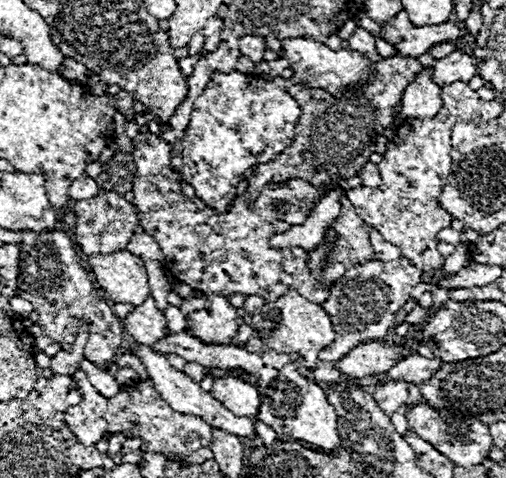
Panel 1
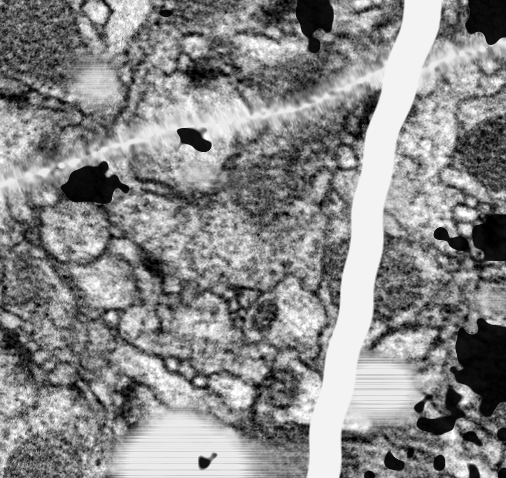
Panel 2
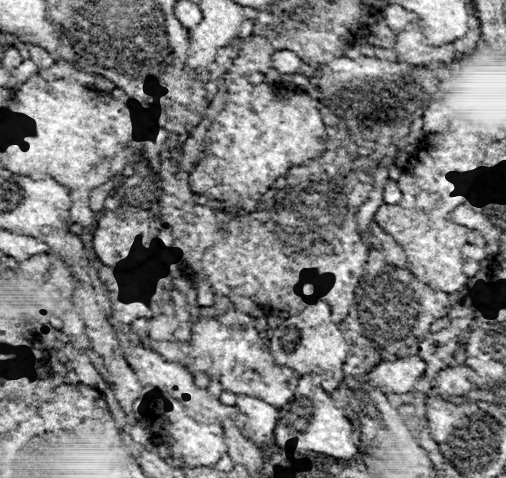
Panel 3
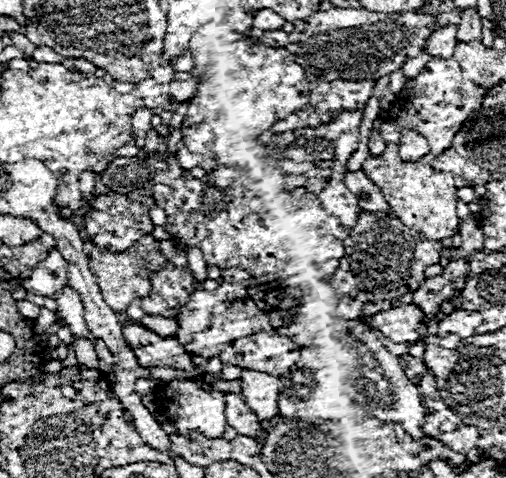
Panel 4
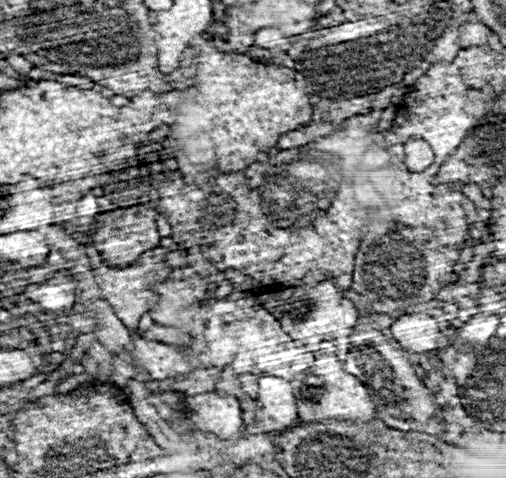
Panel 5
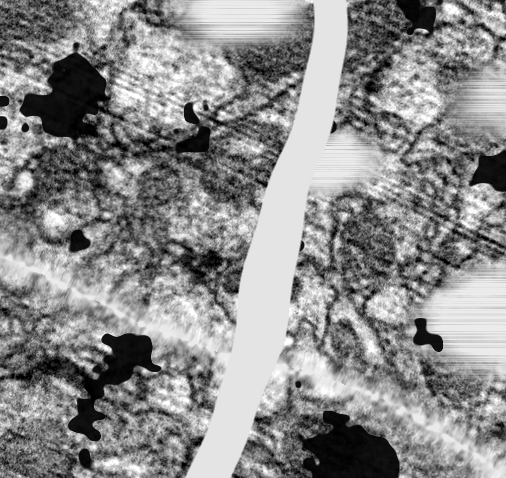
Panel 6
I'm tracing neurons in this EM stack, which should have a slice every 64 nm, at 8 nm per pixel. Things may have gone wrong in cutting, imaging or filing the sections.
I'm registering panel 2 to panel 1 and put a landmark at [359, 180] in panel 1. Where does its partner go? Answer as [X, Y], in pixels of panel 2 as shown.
[338, 163]

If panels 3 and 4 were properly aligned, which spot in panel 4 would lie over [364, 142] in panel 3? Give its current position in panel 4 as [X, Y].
[346, 94]

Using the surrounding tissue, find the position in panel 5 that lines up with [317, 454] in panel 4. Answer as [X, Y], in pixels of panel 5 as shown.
[336, 455]

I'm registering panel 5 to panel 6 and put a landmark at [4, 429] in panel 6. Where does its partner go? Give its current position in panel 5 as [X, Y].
[46, 446]

